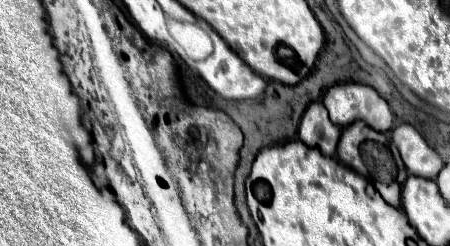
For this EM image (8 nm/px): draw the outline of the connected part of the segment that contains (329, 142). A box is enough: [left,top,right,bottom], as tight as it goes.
[299,102,341,156]

